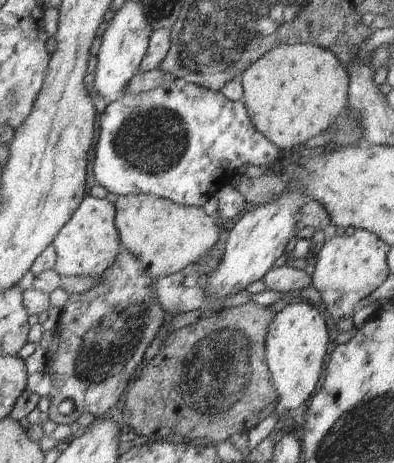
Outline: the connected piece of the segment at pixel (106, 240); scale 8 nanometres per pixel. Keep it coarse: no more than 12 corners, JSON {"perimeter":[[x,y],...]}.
{"perimeter":[[84,197],[52,241],[60,276],[100,276],[123,249],[115,204]]}

